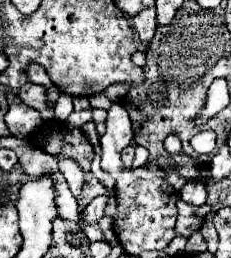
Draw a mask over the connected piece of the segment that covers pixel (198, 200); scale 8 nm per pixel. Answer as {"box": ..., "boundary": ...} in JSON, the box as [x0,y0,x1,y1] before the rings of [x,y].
{"box":[180,181,206,205],"boundary":[[[190,181],[182,187],[180,199],[188,201],[192,205],[204,205],[206,203],[206,185],[200,181]]]}

